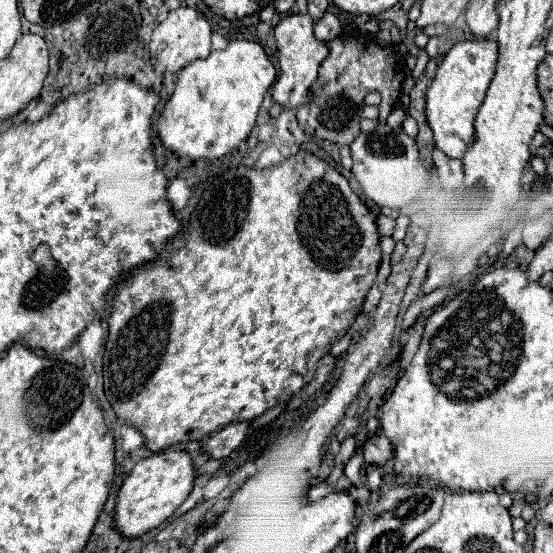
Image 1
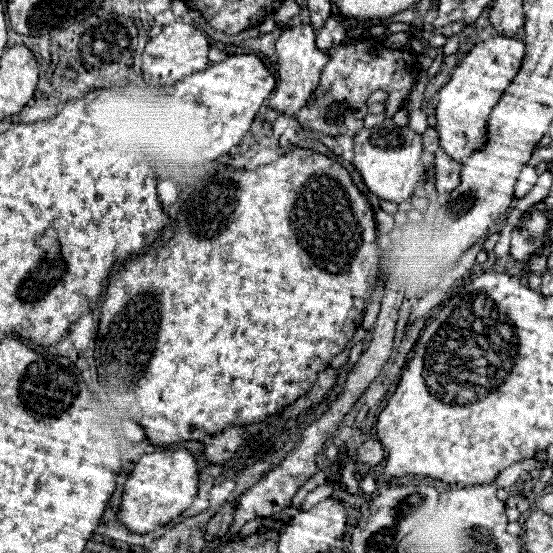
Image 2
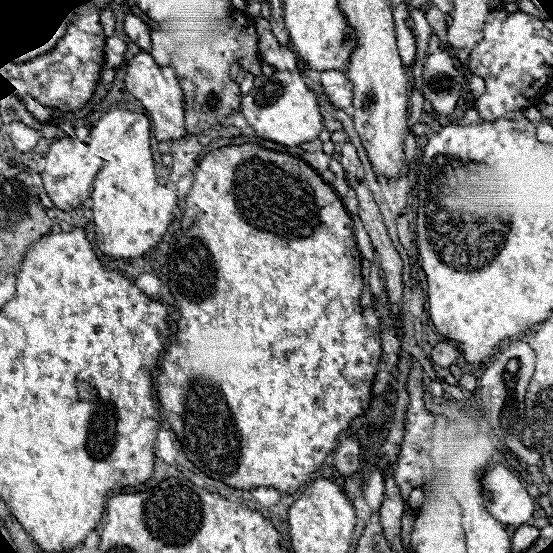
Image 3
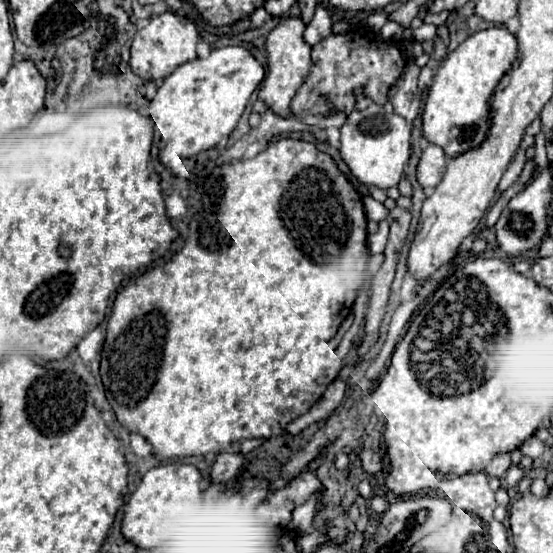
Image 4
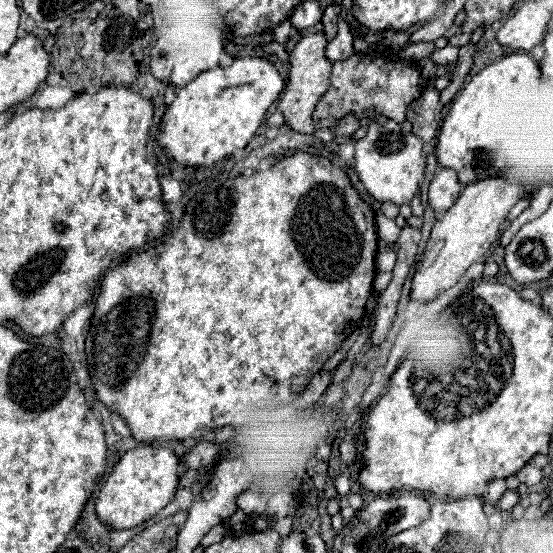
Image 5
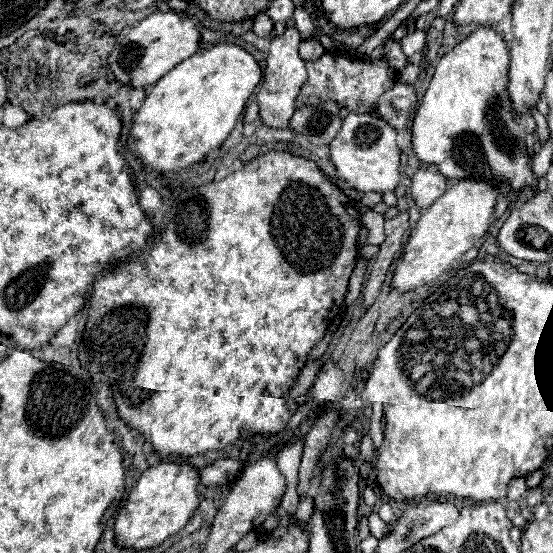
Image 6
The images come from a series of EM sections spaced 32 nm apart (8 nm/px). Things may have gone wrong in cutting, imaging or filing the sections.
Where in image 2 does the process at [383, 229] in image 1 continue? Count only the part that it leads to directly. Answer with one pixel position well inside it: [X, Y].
[385, 223]

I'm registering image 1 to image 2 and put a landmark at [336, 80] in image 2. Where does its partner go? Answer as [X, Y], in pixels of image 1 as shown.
[332, 76]

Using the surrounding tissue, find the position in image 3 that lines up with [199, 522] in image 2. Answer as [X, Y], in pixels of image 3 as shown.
[374, 526]

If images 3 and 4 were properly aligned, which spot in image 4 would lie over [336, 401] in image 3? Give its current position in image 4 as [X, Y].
[254, 411]

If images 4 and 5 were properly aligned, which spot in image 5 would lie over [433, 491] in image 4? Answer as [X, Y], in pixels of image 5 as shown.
[411, 489]

